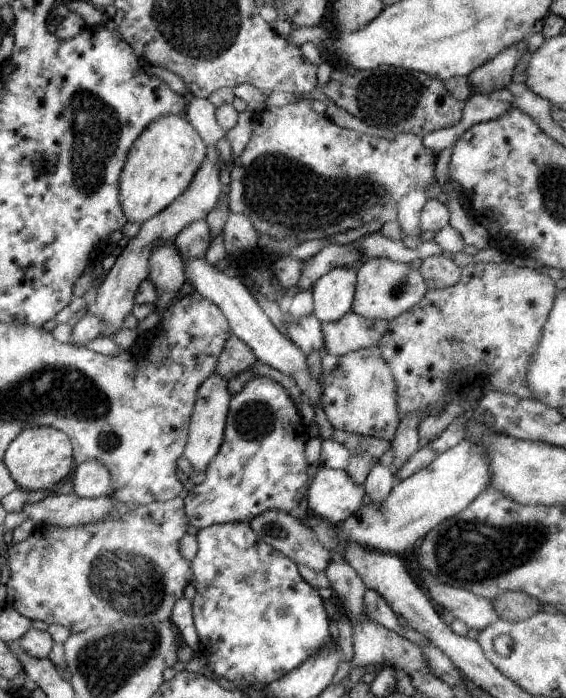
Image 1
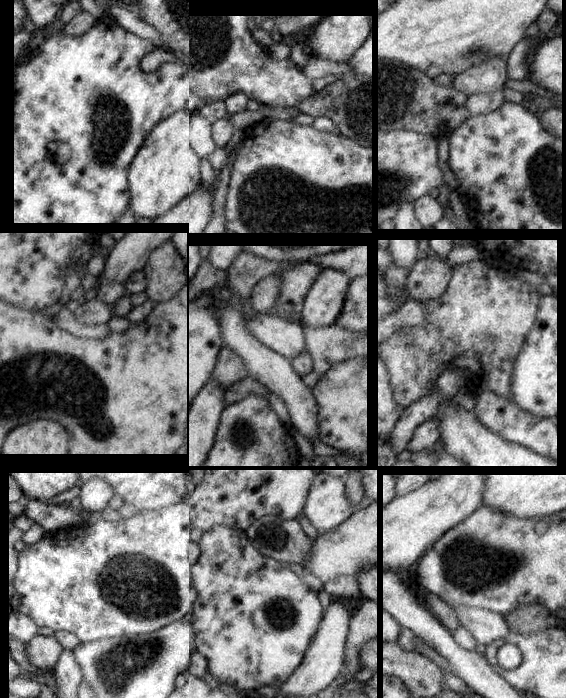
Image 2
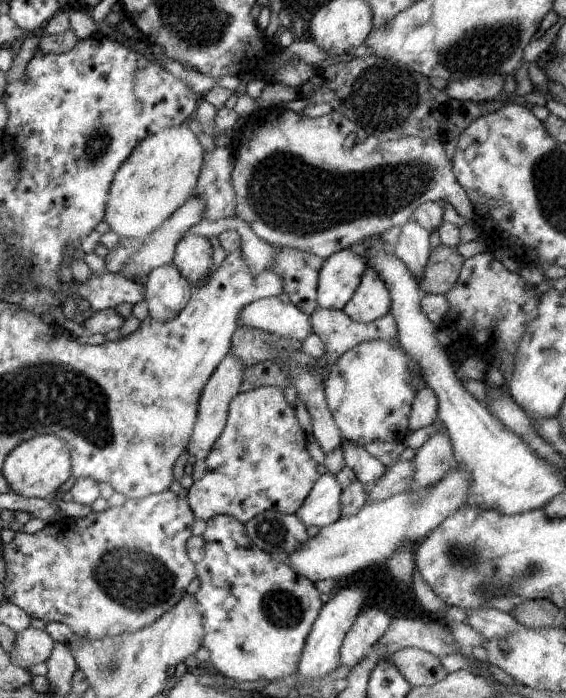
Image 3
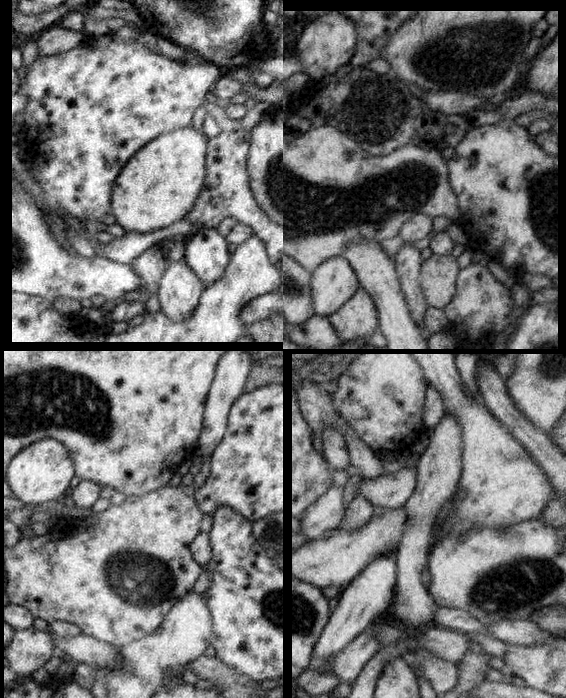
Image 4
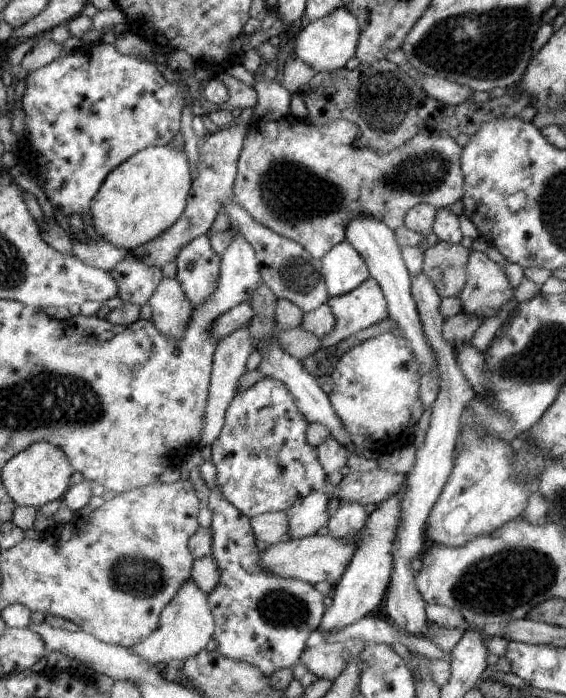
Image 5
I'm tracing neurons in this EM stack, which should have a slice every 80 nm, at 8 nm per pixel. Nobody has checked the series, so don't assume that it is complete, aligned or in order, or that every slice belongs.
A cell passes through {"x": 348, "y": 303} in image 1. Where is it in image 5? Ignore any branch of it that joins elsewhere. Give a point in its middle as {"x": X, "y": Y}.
{"x": 345, "y": 267}

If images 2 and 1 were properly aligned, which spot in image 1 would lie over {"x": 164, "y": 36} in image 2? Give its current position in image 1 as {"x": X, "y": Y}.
{"x": 150, "y": 47}

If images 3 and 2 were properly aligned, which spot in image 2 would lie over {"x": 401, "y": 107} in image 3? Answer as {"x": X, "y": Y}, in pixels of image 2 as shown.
{"x": 397, "y": 103}

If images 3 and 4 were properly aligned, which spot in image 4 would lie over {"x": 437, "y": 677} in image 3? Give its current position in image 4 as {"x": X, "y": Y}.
{"x": 445, "y": 682}

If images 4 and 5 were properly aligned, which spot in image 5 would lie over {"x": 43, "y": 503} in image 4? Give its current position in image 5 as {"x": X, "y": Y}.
{"x": 39, "y": 502}

